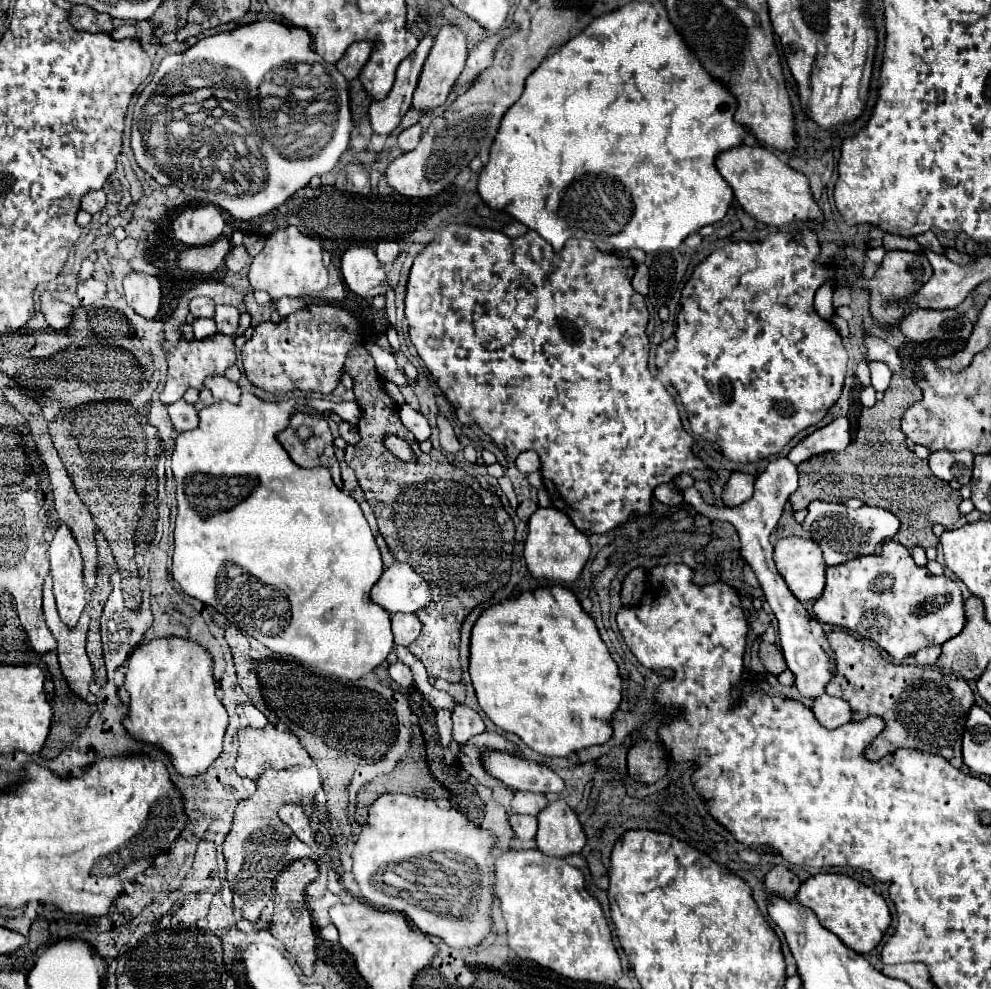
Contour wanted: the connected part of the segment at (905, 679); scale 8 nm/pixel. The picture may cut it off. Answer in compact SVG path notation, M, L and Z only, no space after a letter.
M831 631L827 637L837 661L837 675L827 685L827 693L851 705L853 721L861 721L869 715L879 715L885 721L885 729L869 745L869 759L879 759L907 747L941 755L949 759L953 767L963 765L961 737L969 709L975 705L975 695L965 679L941 673L935 667L895 665L883 659L867 641L847 635L847 631Z

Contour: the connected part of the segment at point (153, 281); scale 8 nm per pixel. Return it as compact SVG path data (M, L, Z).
M129 273L123 279L123 297L133 313L139 313L145 319L153 319L161 305L161 287L157 277L147 273Z

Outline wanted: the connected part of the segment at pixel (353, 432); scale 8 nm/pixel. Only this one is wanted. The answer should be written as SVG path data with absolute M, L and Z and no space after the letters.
M339 423L339 435L345 439L345 443L349 443L349 445L355 445L357 441L359 441L359 431L357 431L357 427L355 425L351 425L351 423Z

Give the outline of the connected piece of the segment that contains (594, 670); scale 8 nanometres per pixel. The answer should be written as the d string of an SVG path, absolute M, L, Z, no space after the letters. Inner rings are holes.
M549 585L549 587L539 587L535 591L523 591L517 597L509 597L499 601L497 605L487 607L479 619L473 625L471 631L471 647L469 647L469 675L471 675L471 683L475 687L477 699L479 699L479 707L485 711L485 715L499 725L501 729L519 735L531 749L535 749L541 755L549 755L549 757L567 757L569 753L575 753L583 747L591 747L591 745L601 745L605 741L611 739L611 715L613 711L619 707L621 703L621 679L619 679L619 671L615 661L611 659L607 645L601 641L599 631L595 627L595 621L583 611L579 599L575 597L575 593L571 593L569 589L565 589L563 585Z

